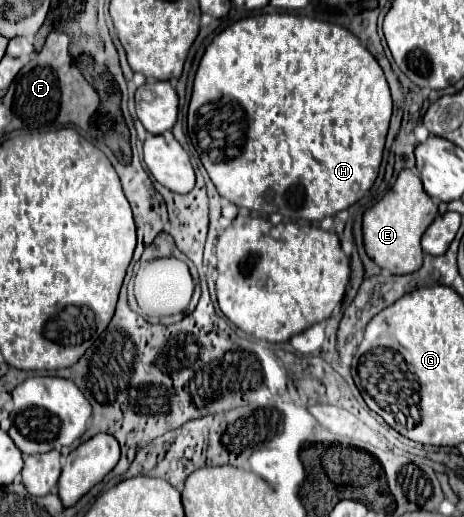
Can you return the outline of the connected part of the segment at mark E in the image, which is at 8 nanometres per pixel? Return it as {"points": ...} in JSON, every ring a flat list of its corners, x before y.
{"points":[[401,170,395,186,363,214,363,240,371,260,393,274,411,274,423,264,421,236,439,214,433,198,423,190,421,178,413,170]]}

